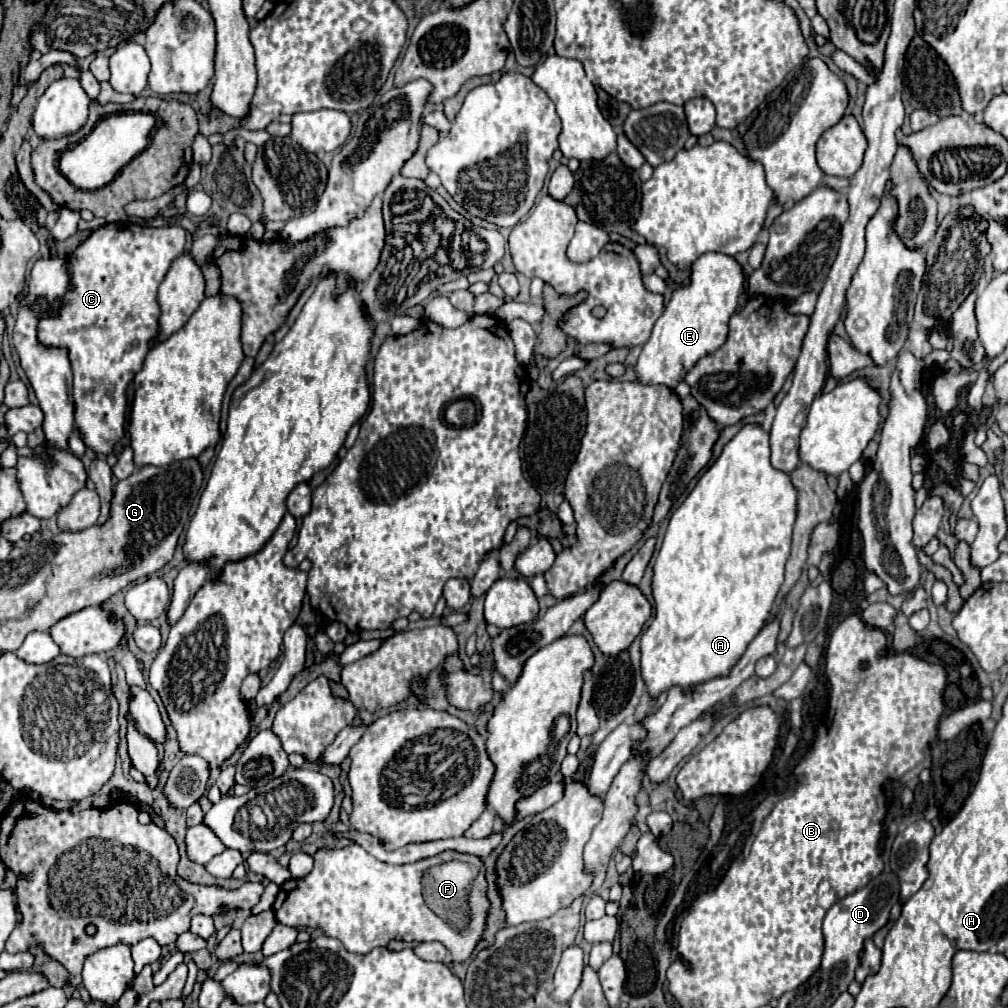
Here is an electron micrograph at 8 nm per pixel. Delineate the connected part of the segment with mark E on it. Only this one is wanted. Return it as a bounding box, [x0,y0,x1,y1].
[635,252,743,388]

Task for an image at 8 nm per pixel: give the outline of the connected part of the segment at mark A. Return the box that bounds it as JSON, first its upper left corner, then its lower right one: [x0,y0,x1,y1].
[641,424,797,698]

